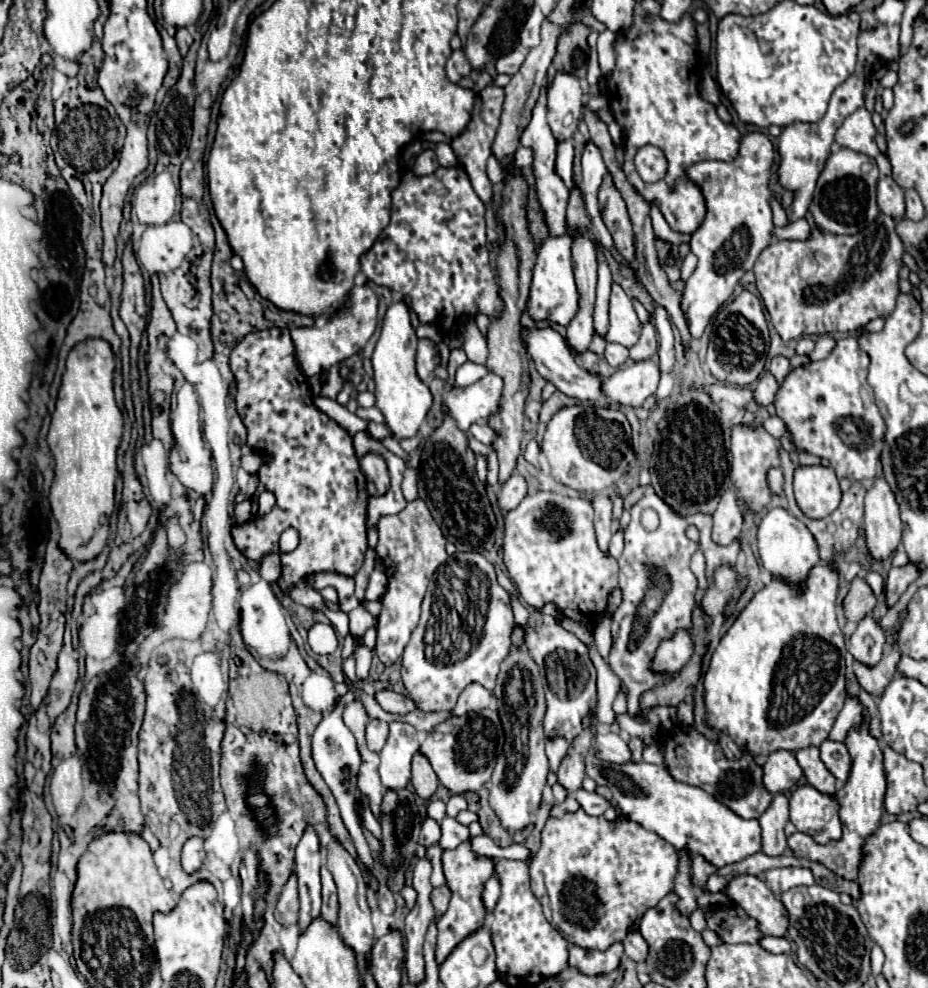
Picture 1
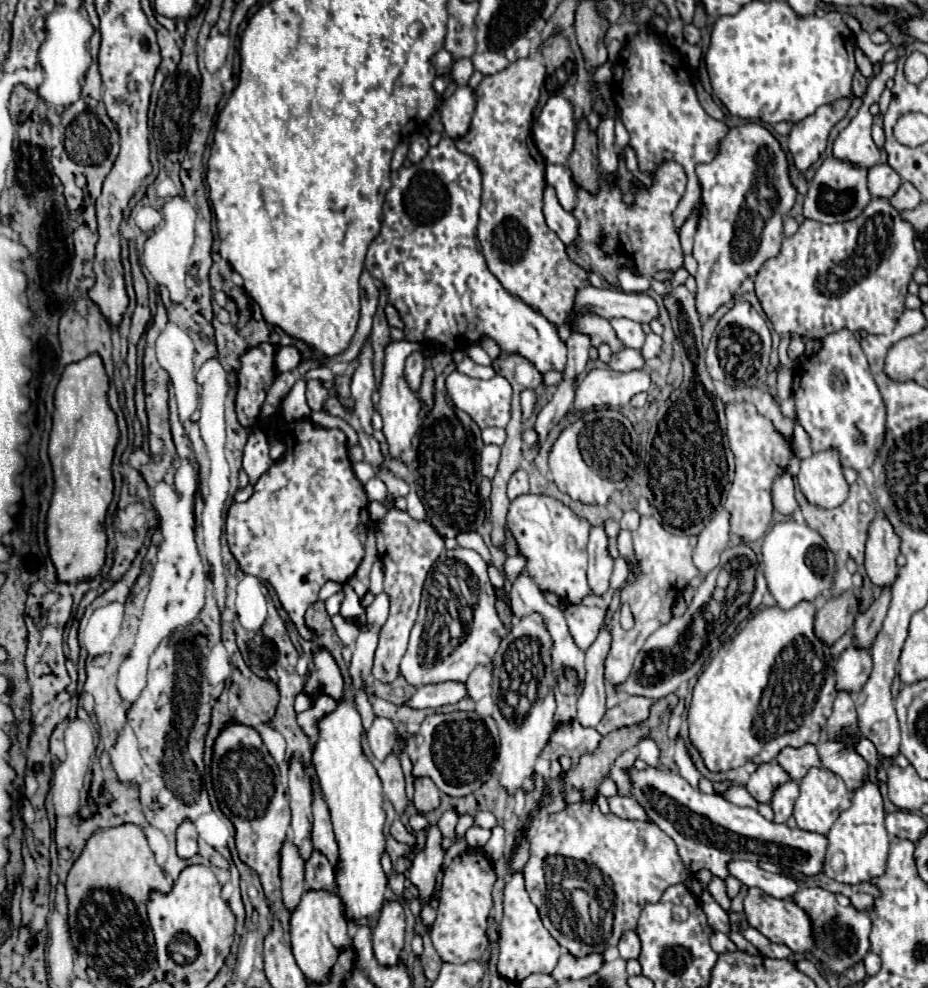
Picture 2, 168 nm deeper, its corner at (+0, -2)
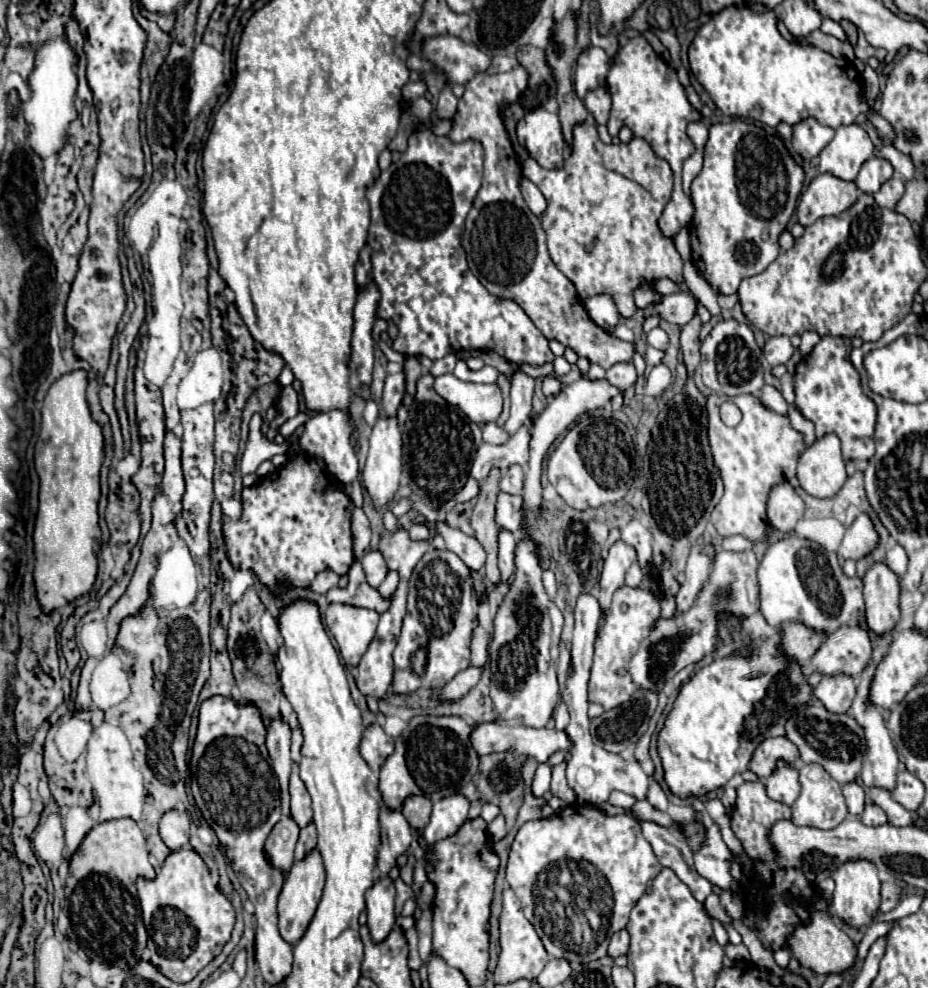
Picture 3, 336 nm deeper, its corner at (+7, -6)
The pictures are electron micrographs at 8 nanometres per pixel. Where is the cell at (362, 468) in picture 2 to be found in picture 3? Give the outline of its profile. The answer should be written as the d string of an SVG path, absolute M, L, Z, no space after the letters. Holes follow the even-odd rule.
M340 408L330 410L330 412L320 412L320 414L314 414L304 426L306 430L300 436L300 448L304 452L310 452L310 456L318 456L318 460L326 464L326 470L334 476L334 480L338 480L338 484L350 486L360 474L358 458L350 444L350 436L356 432L356 422L350 416L350 412L340 410Z

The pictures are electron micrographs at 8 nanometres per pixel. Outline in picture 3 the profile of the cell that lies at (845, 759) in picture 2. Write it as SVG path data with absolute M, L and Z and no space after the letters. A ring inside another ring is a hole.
M848 782L848 784L842 784L842 792L846 798L848 812L852 816L860 816L864 812L864 796L866 796L864 788L858 782Z

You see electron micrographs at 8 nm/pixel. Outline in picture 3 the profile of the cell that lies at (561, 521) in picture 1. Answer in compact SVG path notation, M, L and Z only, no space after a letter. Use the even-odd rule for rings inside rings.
M500 492L496 502L496 522L500 528L510 532L520 532L524 528L526 510L522 504L522 496L510 496Z

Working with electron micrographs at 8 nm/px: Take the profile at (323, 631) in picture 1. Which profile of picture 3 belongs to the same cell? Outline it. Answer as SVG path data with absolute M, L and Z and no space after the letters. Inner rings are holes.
M294 454L288 462L258 484L242 490L242 514L238 520L222 518L222 534L228 560L236 570L252 570L258 580L274 594L282 596L286 588L308 588L318 572L332 570L338 576L346 574L354 562L354 536L352 536L352 512L354 504L348 494L334 484L334 478L326 472L324 464L308 454Z

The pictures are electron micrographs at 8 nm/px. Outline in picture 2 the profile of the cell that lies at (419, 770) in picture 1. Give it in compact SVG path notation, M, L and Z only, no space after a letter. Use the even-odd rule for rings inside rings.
M417 778L415 780L415 798L413 798L413 804L415 808L425 814L425 812L431 812L439 806L439 788L433 784L433 780L429 778Z

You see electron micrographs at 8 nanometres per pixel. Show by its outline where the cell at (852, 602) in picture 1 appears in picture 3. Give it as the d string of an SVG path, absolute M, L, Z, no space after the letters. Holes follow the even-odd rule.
M784 622L782 624L782 648L786 656L792 660L798 660L799 664L807 664L811 661L816 650L824 642L824 634L808 628L802 622Z

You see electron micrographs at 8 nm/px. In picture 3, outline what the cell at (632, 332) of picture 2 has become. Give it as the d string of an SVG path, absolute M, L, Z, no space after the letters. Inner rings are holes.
M598 294L592 298L584 300L584 308L590 314L590 318L604 330L614 330L620 322L620 312L614 304L614 300L610 300L610 296L606 294Z

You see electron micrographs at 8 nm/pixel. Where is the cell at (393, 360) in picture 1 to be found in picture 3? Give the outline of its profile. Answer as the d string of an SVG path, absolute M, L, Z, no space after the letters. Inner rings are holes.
M380 416L376 426L372 428L370 434L370 450L368 450L368 460L362 470L362 480L364 488L372 496L372 502L376 508L384 508L388 502L392 502L396 490L398 490L398 480L402 472L402 432L396 416Z

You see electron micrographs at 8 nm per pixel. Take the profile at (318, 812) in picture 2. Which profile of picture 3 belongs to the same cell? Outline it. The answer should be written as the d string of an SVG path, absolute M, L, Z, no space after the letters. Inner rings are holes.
M294 762L292 776L290 776L290 810L292 810L294 822L300 828L306 828L308 824L314 822L314 812L312 812L312 804L310 804L310 794L298 776L298 768L300 766Z

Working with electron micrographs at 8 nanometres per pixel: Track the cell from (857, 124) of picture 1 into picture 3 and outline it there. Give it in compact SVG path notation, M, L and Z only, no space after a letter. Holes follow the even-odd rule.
M840 126L832 142L820 152L820 172L830 172L842 180L856 180L860 166L874 156L874 144L858 126Z

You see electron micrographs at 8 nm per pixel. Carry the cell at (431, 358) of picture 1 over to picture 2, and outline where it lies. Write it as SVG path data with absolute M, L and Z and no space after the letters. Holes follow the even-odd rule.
M413 352L407 362L405 362L405 380L409 384L409 388L413 388L413 392L419 390L421 386L421 374L425 368L425 356L423 352Z

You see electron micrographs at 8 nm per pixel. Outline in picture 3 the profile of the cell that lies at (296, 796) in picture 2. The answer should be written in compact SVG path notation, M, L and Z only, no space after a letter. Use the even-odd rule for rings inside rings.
M272 720L268 726L266 748L270 752L274 772L280 780L280 798L282 798L282 814L290 816L290 794L288 794L288 778L292 770L290 758L290 728L286 720Z

